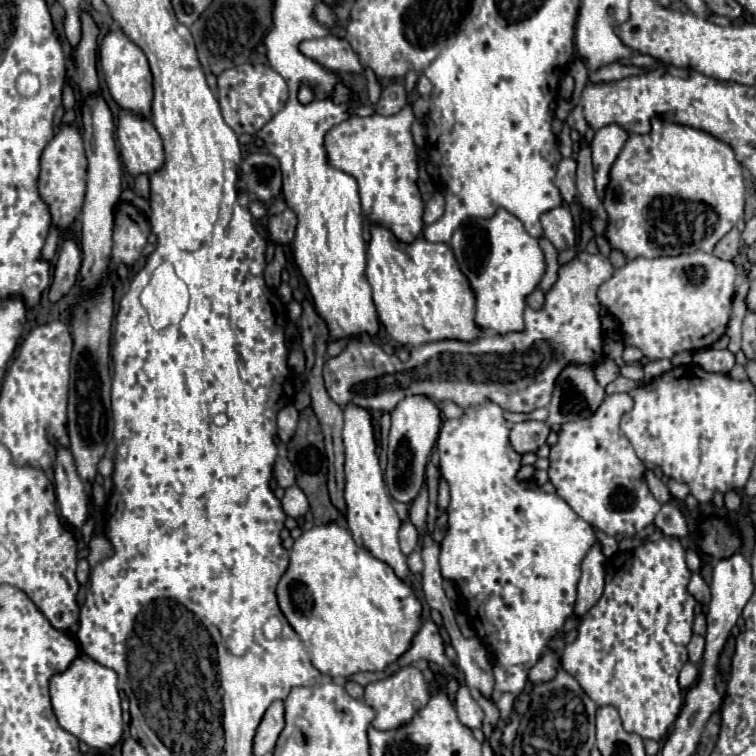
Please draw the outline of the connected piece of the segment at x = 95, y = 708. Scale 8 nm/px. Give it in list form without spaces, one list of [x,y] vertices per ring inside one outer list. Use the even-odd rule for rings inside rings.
[[[77,657],[73,665],[59,675],[51,677],[51,703],[59,725],[87,743],[91,749],[109,753],[123,737],[121,701],[117,691],[117,673],[97,665],[91,657]]]

